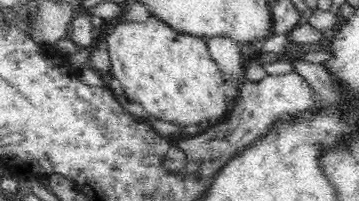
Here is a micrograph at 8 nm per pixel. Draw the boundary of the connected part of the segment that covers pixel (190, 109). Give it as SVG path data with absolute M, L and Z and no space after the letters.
M154 16L154 18L151 18L147 22L116 21L116 27L114 28L113 33L106 38L106 44L108 45L111 61L110 77L119 80L128 100L140 104L151 117L171 122L171 124L177 124L179 126L189 126L189 124L199 125L203 121L209 121L211 123L217 122L227 116L227 95L225 94L224 89L229 85L225 75L220 71L218 64L211 58L205 39L178 32L174 28L171 28L166 22L159 20Z

